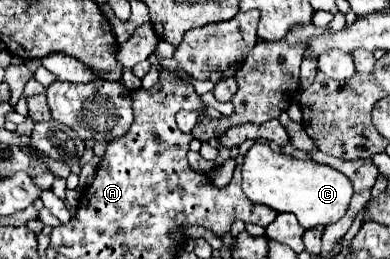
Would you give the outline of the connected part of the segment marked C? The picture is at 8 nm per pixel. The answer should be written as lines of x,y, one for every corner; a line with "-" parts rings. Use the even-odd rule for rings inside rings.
255,143
243,163
243,191
253,203
263,203
277,213
293,213
305,229
317,225
337,223
353,195
351,181
329,165
315,163
313,159
295,159
291,155
275,153
267,143

